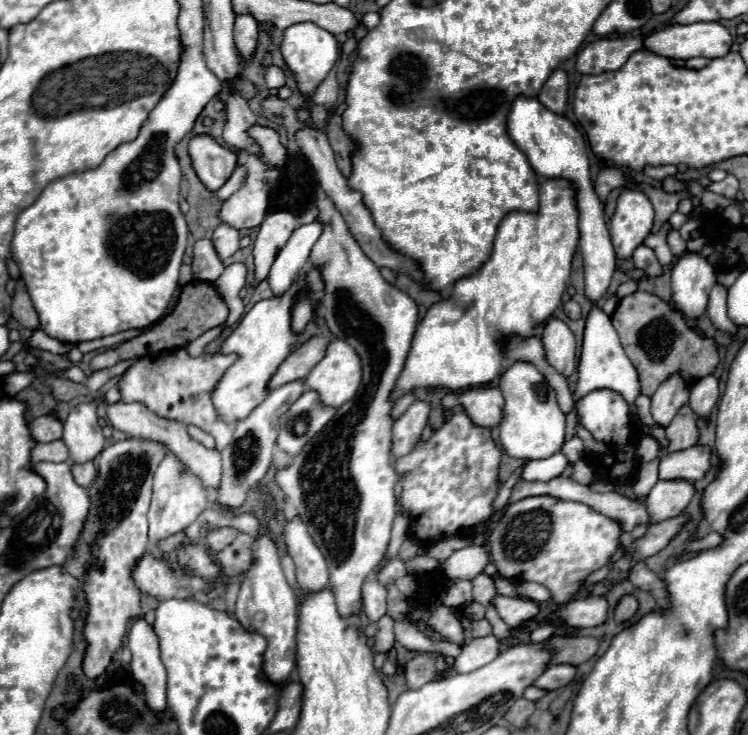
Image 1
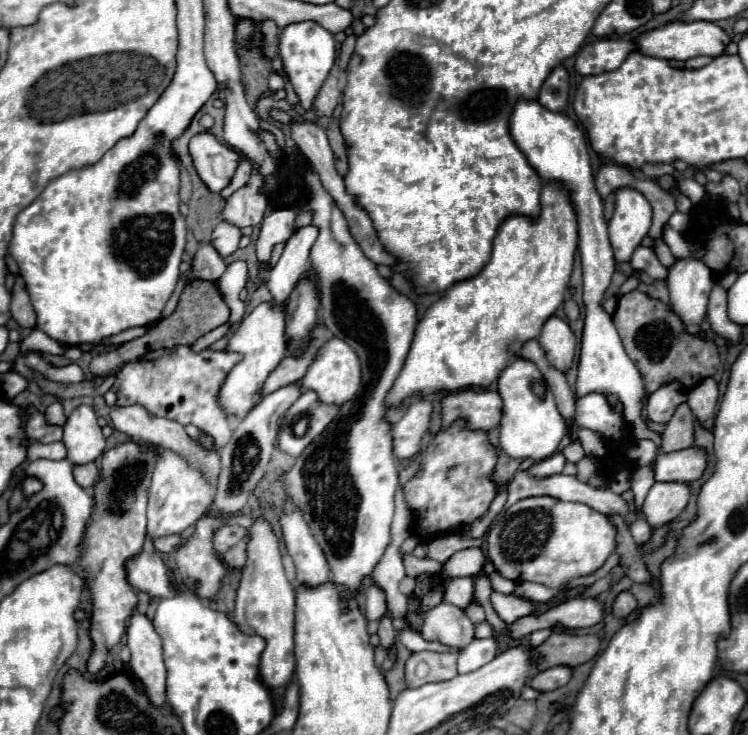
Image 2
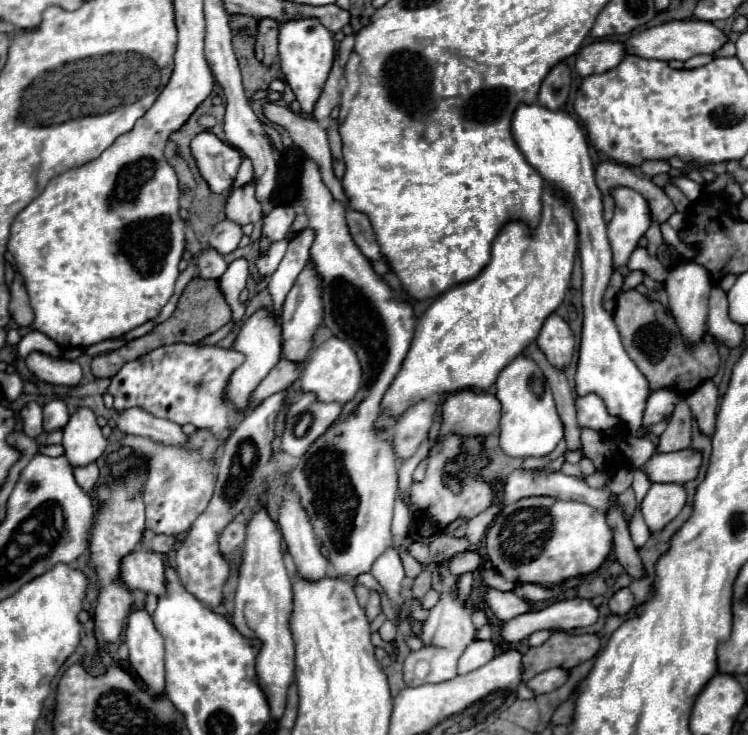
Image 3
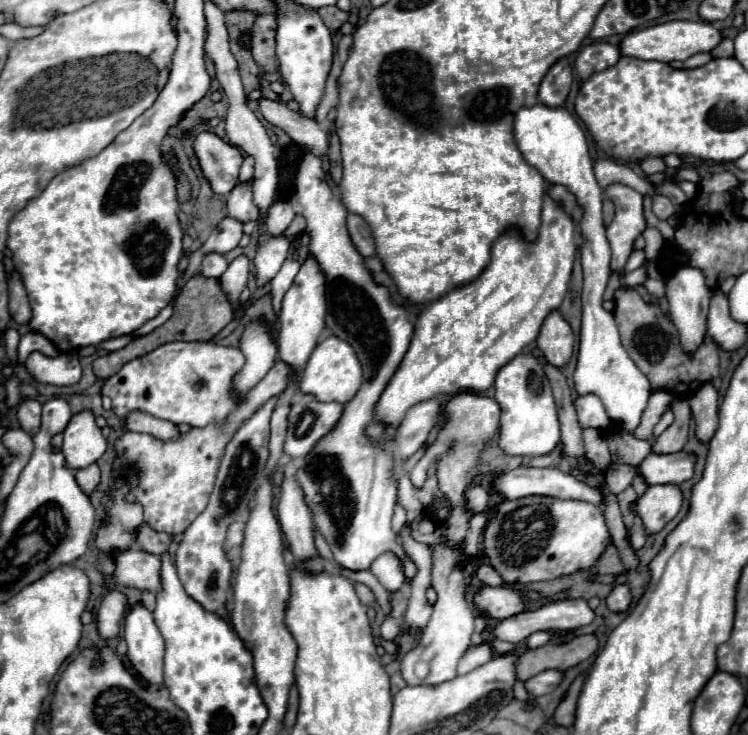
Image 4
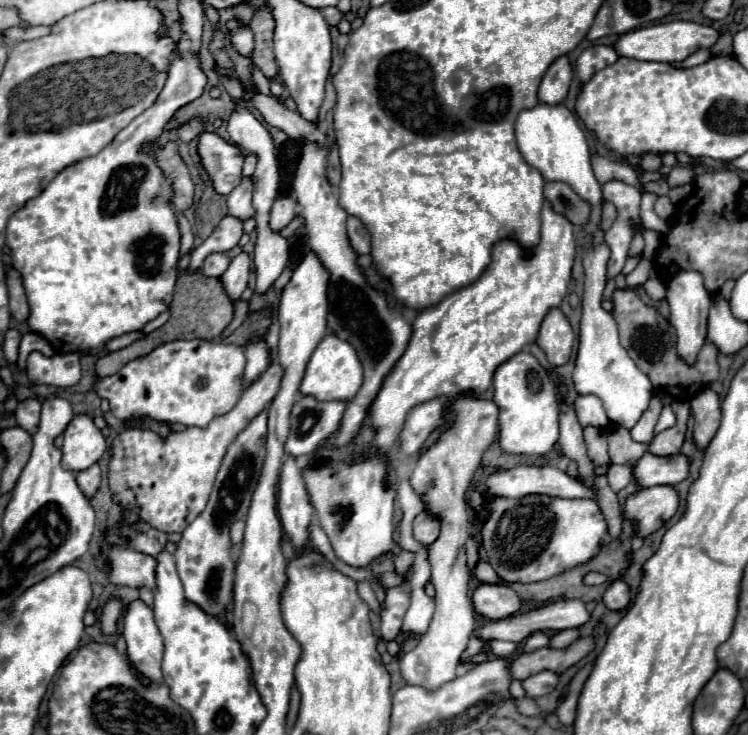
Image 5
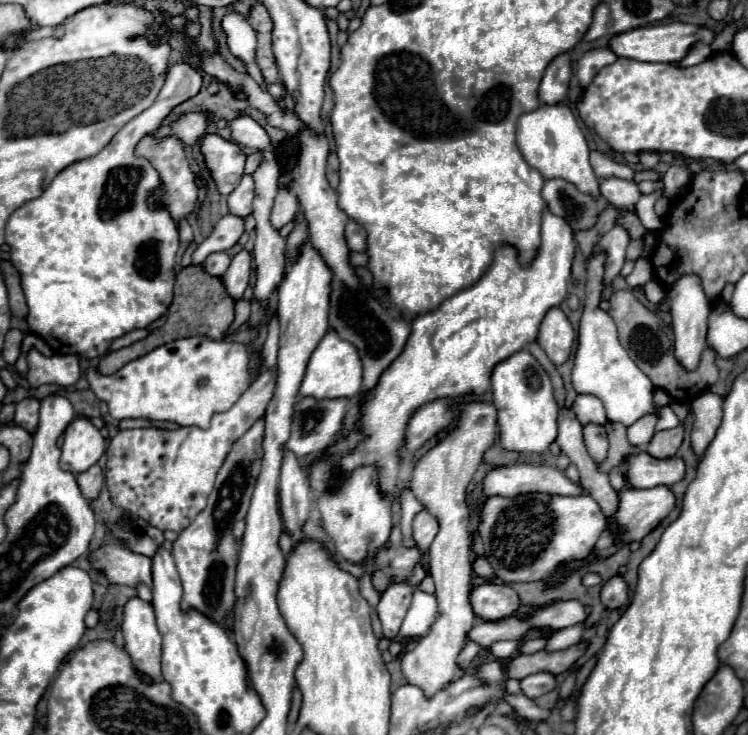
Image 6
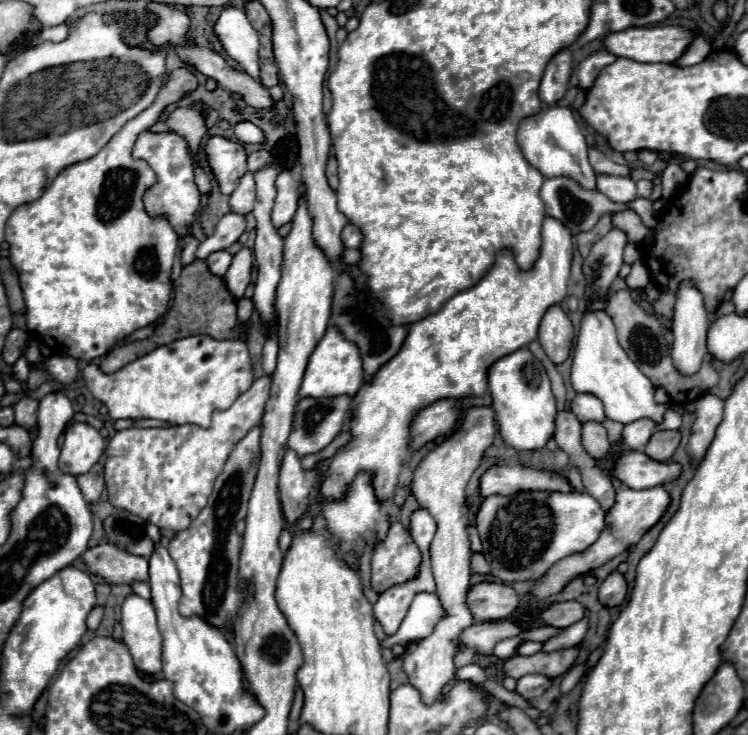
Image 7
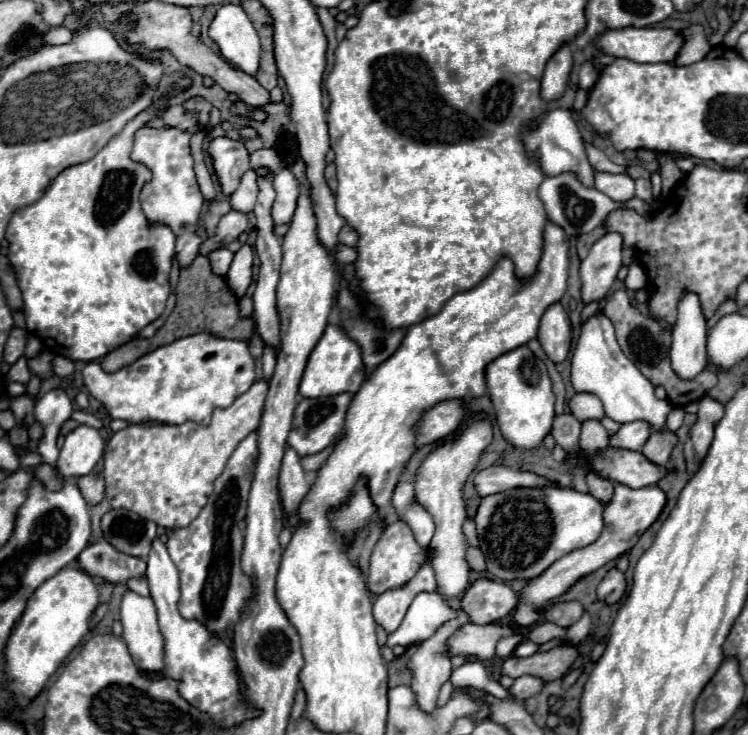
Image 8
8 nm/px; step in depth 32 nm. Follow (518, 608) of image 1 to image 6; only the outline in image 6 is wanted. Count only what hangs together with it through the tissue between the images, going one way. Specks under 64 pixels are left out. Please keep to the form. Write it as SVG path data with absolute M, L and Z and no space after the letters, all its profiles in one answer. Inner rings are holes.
M484 582L470 592L470 606L482 620L502 620L518 610L520 598L508 584Z

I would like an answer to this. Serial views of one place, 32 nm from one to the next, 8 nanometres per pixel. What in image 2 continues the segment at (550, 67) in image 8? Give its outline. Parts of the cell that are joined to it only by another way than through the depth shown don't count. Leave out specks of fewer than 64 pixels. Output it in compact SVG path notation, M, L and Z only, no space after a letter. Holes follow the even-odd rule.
M556 66L550 76L544 80L540 88L538 102L546 106L548 110L562 112L568 102L568 90L570 90L570 76L564 66Z

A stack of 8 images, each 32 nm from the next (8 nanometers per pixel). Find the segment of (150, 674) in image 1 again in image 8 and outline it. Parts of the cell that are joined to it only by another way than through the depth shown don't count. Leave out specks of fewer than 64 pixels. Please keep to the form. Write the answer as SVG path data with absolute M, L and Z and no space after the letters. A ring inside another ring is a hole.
M126 590L120 604L120 622L136 666L144 672L160 672L164 666L164 638L156 622L152 598Z

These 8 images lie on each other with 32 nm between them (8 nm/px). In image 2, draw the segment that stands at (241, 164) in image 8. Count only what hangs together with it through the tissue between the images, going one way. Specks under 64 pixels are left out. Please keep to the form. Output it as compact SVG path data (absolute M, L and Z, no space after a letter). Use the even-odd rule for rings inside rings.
M210 132L196 134L190 140L190 154L200 178L212 192L224 190L240 164L240 154L230 146L218 142Z

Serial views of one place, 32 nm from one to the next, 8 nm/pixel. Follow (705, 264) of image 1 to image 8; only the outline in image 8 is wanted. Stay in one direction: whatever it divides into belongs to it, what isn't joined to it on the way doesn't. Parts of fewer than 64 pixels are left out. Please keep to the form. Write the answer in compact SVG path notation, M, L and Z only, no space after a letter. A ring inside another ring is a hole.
M686 294L678 304L678 320L672 328L672 346L670 346L670 364L672 370L682 380L696 378L704 366L706 358L706 318L700 308L696 294Z

